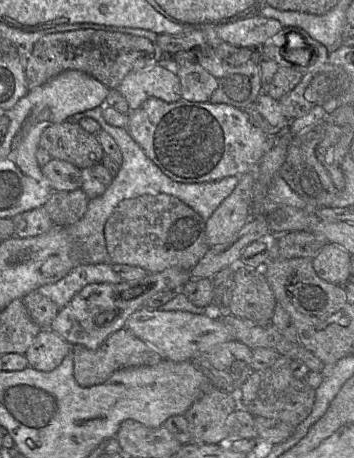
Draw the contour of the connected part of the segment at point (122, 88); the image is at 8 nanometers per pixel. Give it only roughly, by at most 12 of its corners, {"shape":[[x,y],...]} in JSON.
{"shape":[[168,57],[148,70],[130,71],[117,89],[130,110],[150,97],[181,99]]}

